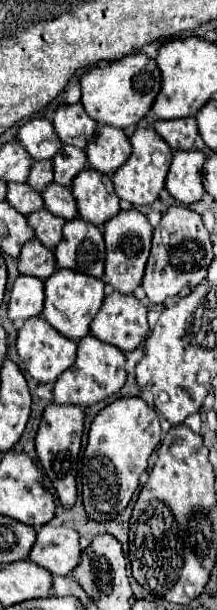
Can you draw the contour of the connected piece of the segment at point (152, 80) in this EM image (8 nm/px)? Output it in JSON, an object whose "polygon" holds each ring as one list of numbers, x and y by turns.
{"polygon":[[133,53,103,67,89,69,79,83,83,93,81,103,91,119,103,125,127,129,131,125,137,125,149,113,161,89,161,71,157,63,149,59,145,53]]}

